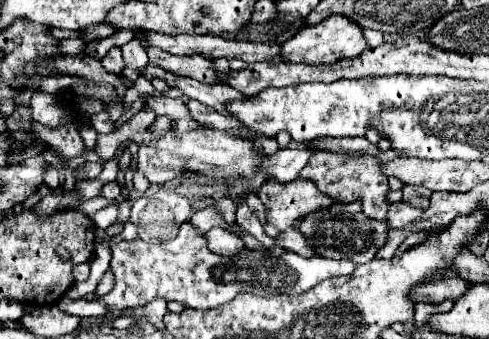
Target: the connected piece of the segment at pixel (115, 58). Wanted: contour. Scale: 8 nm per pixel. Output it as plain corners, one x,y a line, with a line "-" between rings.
114,46
112,50
108,50
108,54
102,58
102,66
104,66
108,72
112,72
112,74
122,72
124,62
122,62
122,52
120,52
118,46

